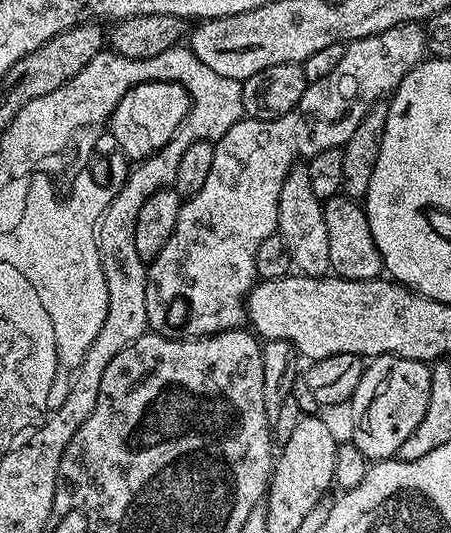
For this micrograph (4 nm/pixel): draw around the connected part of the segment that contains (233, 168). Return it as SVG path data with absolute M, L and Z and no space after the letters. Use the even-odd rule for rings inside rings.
M417 23L396 25L387 31L350 41L345 45L345 54L335 71L324 79L308 82L302 98L290 113L274 121L254 120L252 125L242 119L215 142L215 159L211 162L207 183L203 183L196 195L182 204L171 239L167 239L163 251L159 251L147 269L147 319L152 332L160 333L162 337L188 339L210 337L212 333L222 333L246 324L246 298L258 280L255 251L259 251L263 239L277 232L279 191L283 191L283 179L287 179L293 166L302 159L319 155L319 151L336 149L351 139L355 127L359 127L369 108L397 90L404 77L421 64L426 53L427 33Z

